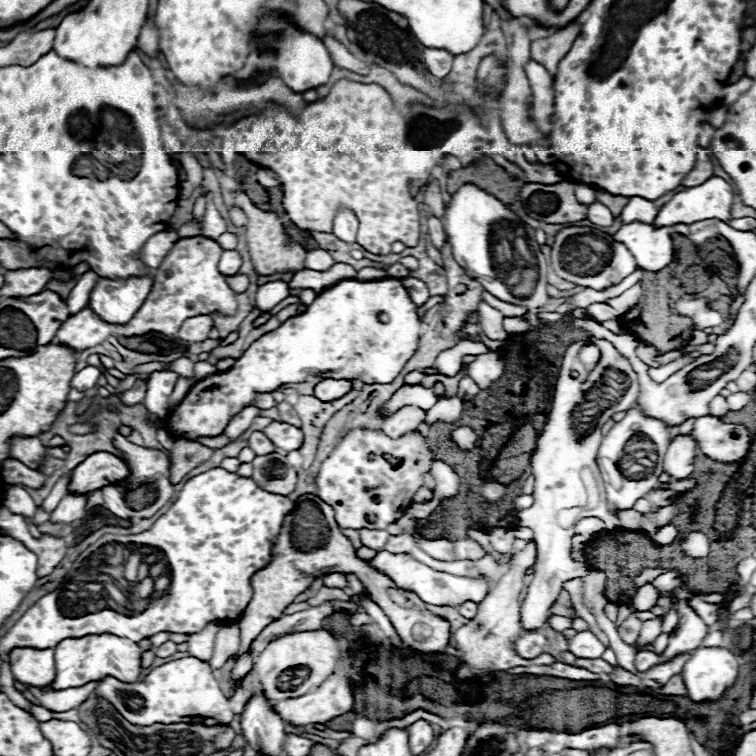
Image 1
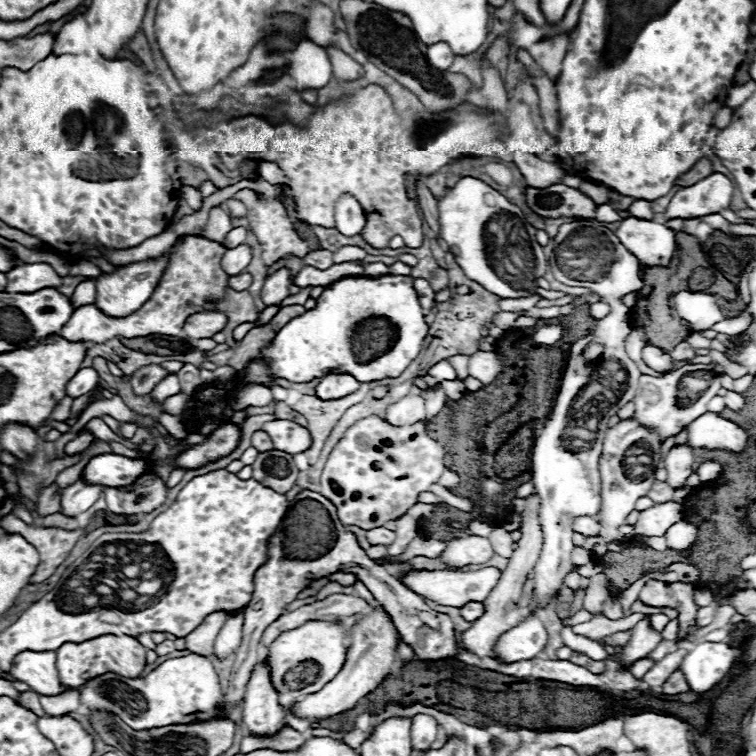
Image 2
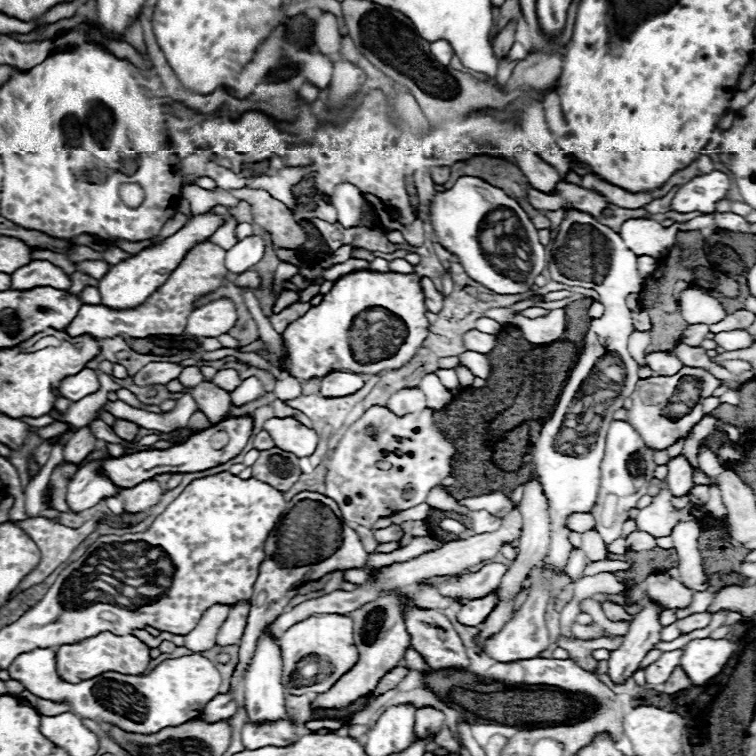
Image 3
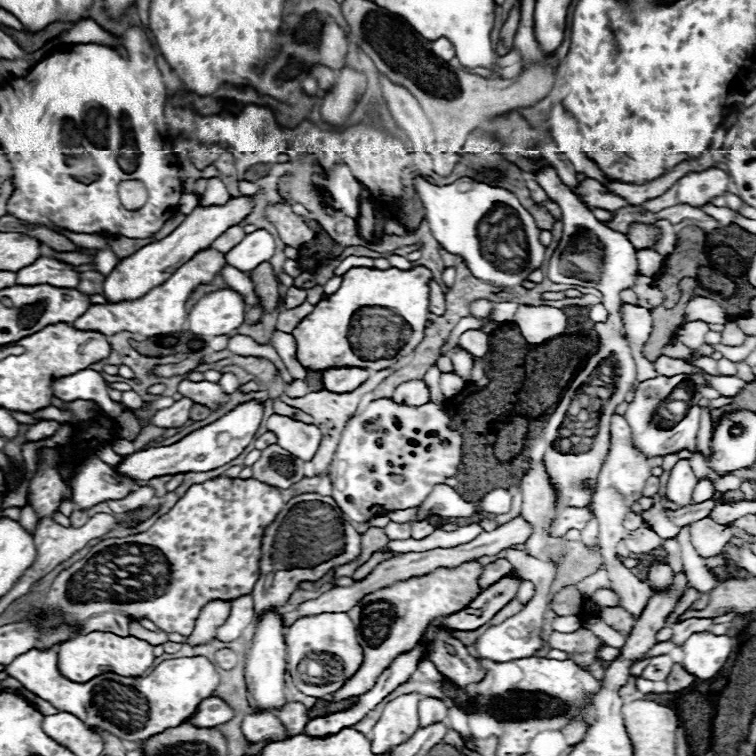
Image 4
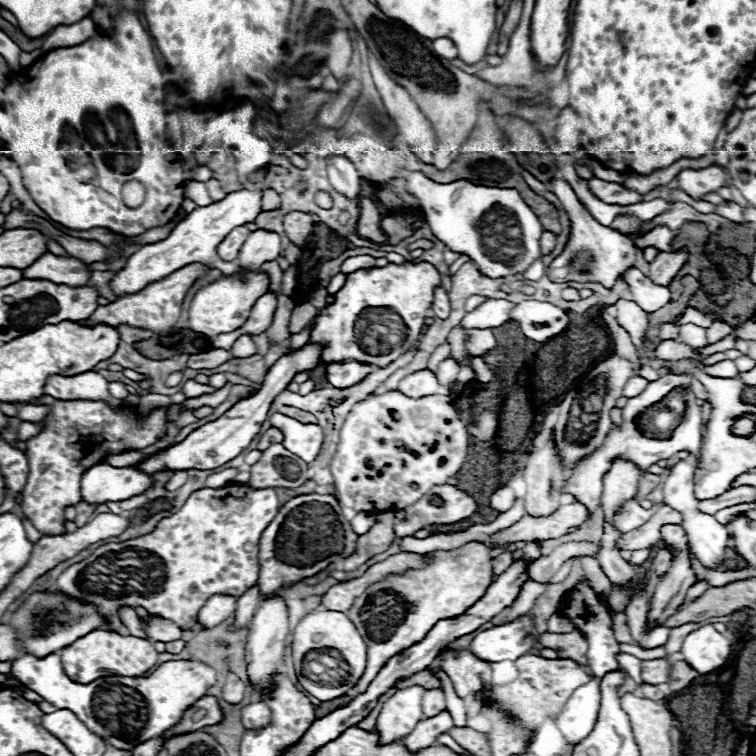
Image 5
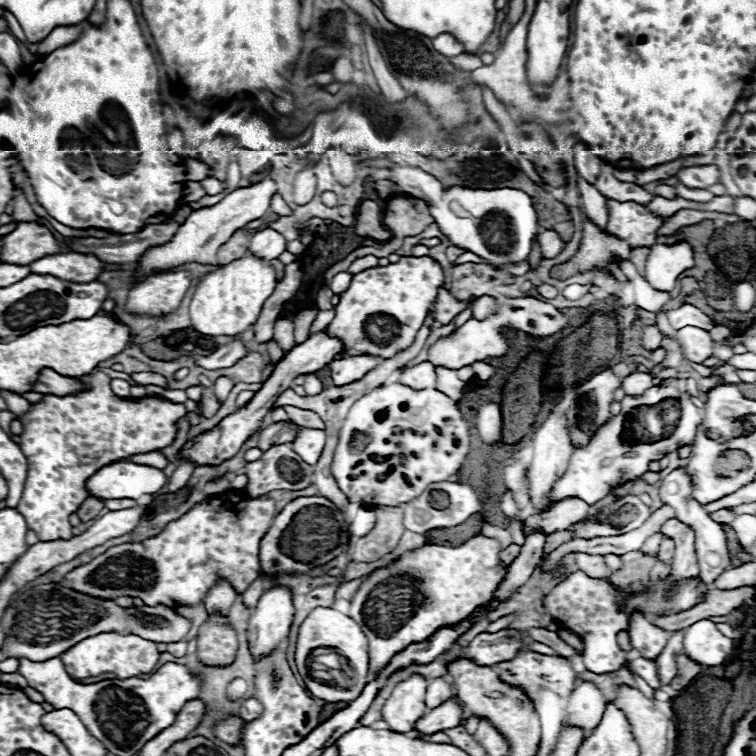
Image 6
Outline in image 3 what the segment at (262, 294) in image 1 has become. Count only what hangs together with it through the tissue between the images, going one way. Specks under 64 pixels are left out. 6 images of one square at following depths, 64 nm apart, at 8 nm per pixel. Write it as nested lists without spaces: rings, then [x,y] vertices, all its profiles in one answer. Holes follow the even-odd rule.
[[[282,262],[282,264],[278,266],[278,270],[276,270],[276,282],[274,282],[276,290],[278,290],[278,292],[282,292],[280,282],[282,282],[282,280],[290,280],[290,278],[292,278],[292,276],[296,276],[298,272],[300,272],[300,268],[298,268],[298,266],[288,264],[288,262]]]

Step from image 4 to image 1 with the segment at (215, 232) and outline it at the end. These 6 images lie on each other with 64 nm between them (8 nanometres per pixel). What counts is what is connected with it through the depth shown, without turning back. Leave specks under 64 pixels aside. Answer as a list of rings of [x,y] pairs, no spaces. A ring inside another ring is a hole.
[[[148,272],[144,276],[128,276],[128,278],[98,278],[88,306],[102,316],[102,320],[110,320],[112,324],[124,324],[138,312],[150,294],[154,284],[154,274]]]

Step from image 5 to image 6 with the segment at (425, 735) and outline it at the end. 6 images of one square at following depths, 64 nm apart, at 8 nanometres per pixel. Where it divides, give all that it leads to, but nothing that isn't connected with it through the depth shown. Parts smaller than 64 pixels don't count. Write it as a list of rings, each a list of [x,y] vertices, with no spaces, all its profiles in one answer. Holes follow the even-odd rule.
[[[448,698],[434,710],[426,712],[416,722],[416,728],[418,728],[418,736],[424,738],[424,734],[434,734],[434,732],[442,732],[448,728],[456,728],[460,726],[460,722],[462,722],[462,708],[454,698]]]

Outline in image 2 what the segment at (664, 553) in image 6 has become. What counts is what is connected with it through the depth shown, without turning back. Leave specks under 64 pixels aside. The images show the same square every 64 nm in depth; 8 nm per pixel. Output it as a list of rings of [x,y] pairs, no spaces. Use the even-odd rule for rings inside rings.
[[[648,580],[644,588],[640,590],[640,600],[646,606],[656,608],[676,608],[680,612],[678,622],[684,632],[696,630],[694,618],[696,618],[696,604],[694,604],[694,588],[684,586],[682,582],[666,584],[660,580]]]

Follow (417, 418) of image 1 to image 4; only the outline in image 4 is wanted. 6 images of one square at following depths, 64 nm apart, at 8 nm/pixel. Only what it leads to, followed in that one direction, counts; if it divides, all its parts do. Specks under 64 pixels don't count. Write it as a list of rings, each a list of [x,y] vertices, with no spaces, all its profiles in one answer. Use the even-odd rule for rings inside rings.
[[[418,378],[418,380],[402,382],[394,390],[392,396],[394,396],[394,400],[402,400],[406,404],[424,404],[430,398],[430,390],[428,390],[424,378]]]

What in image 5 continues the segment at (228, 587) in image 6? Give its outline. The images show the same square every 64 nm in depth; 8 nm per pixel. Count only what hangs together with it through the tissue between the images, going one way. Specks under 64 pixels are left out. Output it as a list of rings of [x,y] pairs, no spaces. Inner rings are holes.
[[[214,594],[212,598],[206,600],[206,604],[200,608],[200,622],[206,626],[206,628],[212,628],[216,624],[220,624],[222,620],[226,620],[232,610],[236,606],[236,598],[234,596],[228,596],[228,594]]]

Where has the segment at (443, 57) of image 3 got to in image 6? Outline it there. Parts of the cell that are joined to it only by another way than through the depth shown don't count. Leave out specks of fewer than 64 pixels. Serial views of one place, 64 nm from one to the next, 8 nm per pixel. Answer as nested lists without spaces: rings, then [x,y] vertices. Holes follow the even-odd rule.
[[[448,32],[438,34],[436,38],[432,38],[432,44],[434,44],[434,48],[436,48],[438,52],[442,52],[444,56],[458,56],[458,54],[464,52],[464,46],[462,46],[452,34],[448,34]]]

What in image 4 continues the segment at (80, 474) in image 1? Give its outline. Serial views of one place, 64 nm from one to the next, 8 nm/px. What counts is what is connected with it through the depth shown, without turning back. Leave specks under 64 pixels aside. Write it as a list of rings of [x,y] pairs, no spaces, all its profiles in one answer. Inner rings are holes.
[[[248,400],[238,404],[234,410],[226,412],[220,420],[206,424],[194,432],[190,432],[186,438],[172,446],[158,446],[158,448],[148,448],[144,452],[136,452],[128,456],[116,472],[130,472],[134,480],[150,480],[154,476],[164,476],[164,474],[178,474],[178,472],[206,472],[224,466],[226,462],[234,460],[238,454],[244,452],[244,448],[252,442],[256,436],[264,416],[264,402],[258,400]]]

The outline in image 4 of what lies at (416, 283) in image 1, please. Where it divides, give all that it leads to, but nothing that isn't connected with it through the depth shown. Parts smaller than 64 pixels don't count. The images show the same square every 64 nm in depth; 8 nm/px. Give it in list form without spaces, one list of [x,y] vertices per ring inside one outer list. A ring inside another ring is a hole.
[[[438,282],[430,284],[430,312],[442,316],[446,312],[446,294]]]

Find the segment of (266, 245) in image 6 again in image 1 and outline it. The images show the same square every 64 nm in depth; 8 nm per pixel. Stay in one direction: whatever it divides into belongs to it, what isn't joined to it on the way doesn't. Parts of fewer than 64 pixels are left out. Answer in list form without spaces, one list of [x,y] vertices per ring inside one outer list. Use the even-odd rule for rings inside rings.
[[[224,250],[222,252],[222,258],[218,262],[218,270],[224,274],[224,276],[234,276],[238,274],[242,266],[242,254],[236,252],[236,250]]]

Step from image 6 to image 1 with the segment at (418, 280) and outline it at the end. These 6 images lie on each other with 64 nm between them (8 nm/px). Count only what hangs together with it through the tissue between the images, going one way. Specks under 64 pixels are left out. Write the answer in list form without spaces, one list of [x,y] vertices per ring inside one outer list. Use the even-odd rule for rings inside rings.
[[[354,278],[340,280],[318,294],[306,312],[256,340],[230,370],[208,376],[192,386],[182,404],[170,414],[168,430],[176,438],[188,440],[218,436],[234,414],[252,404],[256,392],[270,392],[286,382],[306,382],[310,376],[356,378],[364,384],[392,382],[414,356],[420,326],[418,306],[410,300],[400,278],[380,278],[372,282]],[[380,312],[388,316],[386,324],[378,320]]]

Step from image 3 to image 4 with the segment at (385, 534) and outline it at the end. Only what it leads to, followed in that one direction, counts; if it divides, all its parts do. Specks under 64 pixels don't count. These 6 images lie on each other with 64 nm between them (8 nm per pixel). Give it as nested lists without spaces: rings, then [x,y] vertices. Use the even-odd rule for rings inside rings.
[[[390,522],[386,526],[386,534],[390,536],[390,540],[406,540],[406,538],[410,538],[410,528],[412,528],[410,522],[404,522],[404,524]]]

